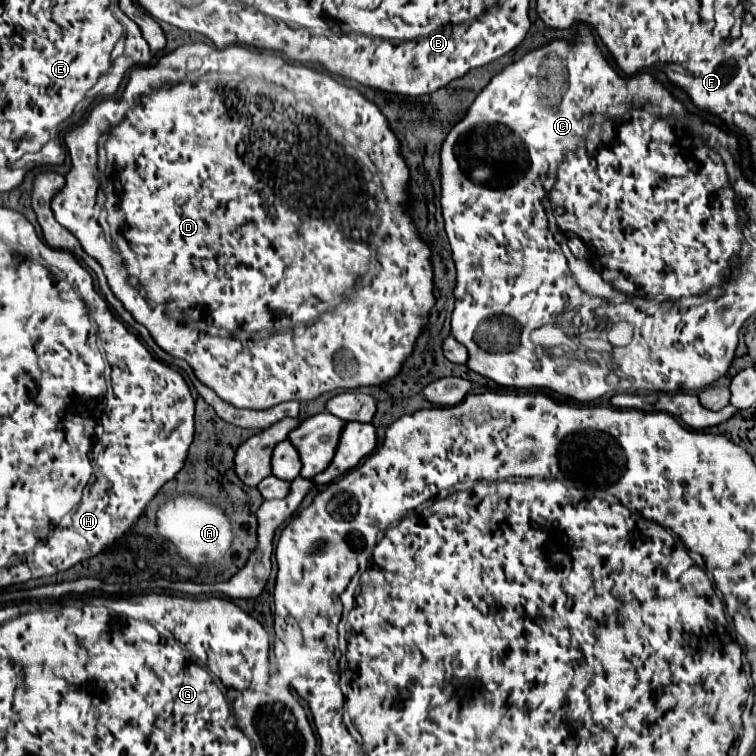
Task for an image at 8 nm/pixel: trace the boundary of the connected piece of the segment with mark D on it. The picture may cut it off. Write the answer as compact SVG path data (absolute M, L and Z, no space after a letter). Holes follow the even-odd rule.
M190 42L190 44L182 44L178 46L176 50L164 54L158 58L156 66L140 66L140 68L134 68L130 72L130 78L128 78L128 84L126 84L126 90L120 98L108 98L108 100L102 100L90 114L88 114L88 120L84 120L82 124L74 126L70 132L66 132L64 136L64 142L66 142L66 148L68 148L68 154L70 154L70 172L66 174L66 182L64 186L52 196L52 212L56 216L56 220L66 228L70 230L78 242L82 244L84 252L92 258L98 260L98 264L102 266L106 278L108 278L108 286L112 288L112 292L116 294L116 298L124 304L124 308L134 316L136 322L140 322L142 326L146 326L154 338L154 342L164 350L168 352L170 356L176 356L176 358L182 358L190 364L190 368L194 370L196 378L212 388L224 402L236 406L236 408L252 408L252 410L258 410L258 408L270 408L270 406L276 406L280 402L288 402L288 400L314 400L314 398L320 398L322 394L326 392L334 392L334 390L354 390L354 388L360 388L360 386L378 386L378 384L384 384L388 382L390 378L394 378L396 374L400 374L404 362L412 356L414 352L414 346L416 346L416 340L420 338L420 334L424 332L424 326L428 324L428 316L430 316L430 310L436 306L436 294L434 294L434 268L432 268L432 250L430 246L422 240L410 212L408 212L408 200L410 200L410 194L408 194L408 184L410 184L410 168L402 156L402 144L400 140L396 138L396 134L392 132L386 116L380 112L380 108L370 102L362 92L358 92L356 88L350 88L350 86L344 86L340 82L336 82L334 78L328 78L328 72L320 72L320 70L314 70L314 68L308 68L308 66L302 66L302 64L294 64L294 62L286 62L282 56L278 54L270 54L270 52L262 52L262 50L248 50L244 46L230 46L226 50L218 50L210 44L204 44L204 42ZM224 74L238 74L240 78L236 80L234 86L230 86L230 90L224 92ZM108 130L108 140L104 142L104 150L106 150L106 162L108 162L108 168L106 168L106 176L110 178L106 182L106 188L104 188L104 194L106 194L106 200L104 200L104 206L98 203L96 197L96 190L100 186L98 182L98 168L96 168L96 148L98 148L98 140L100 140L100 134L104 134ZM350 134L356 136L356 142L352 144L348 138ZM362 152L366 152L366 156L370 160L364 160L362 158ZM364 164L374 164L378 176L380 176L380 184L374 182L374 174L370 170L370 166L364 166ZM102 210L106 210L108 214L108 224L110 224L110 232L112 232L112 244L106 242L104 238L104 232L102 228L98 226L98 217ZM132 278L138 280L138 284L142 286L144 292L140 292L140 288L134 288L132 286Z

